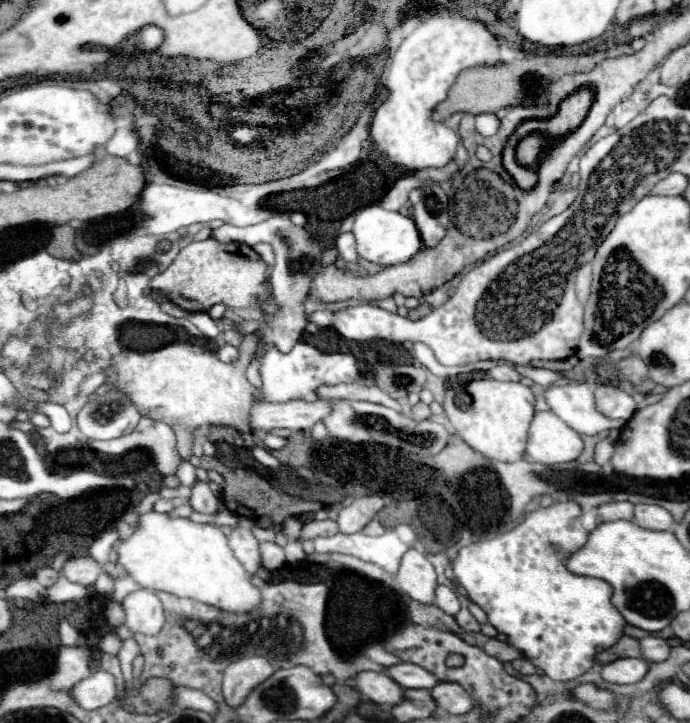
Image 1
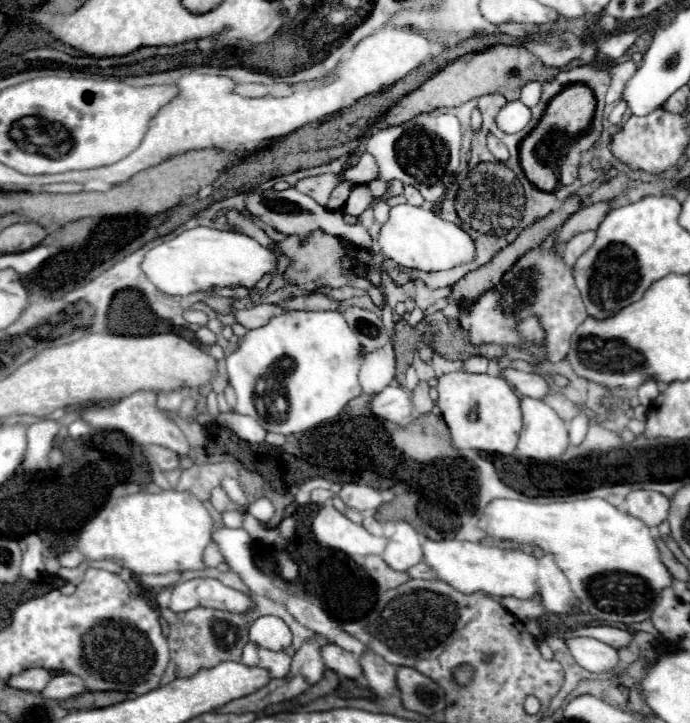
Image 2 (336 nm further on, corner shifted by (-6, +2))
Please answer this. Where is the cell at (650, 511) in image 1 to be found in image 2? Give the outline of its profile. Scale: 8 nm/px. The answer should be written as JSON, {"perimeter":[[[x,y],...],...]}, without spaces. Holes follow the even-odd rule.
{"perimeter":[[[635,490],[627,496],[625,506],[627,512],[639,520],[643,520],[647,526],[659,526],[667,520],[669,514],[669,498],[661,496],[659,492],[649,490]]]}

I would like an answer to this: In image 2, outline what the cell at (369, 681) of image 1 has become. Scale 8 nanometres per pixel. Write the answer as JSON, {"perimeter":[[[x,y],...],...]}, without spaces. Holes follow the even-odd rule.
{"perimeter":[[[325,644],[321,648],[321,656],[323,656],[327,668],[331,668],[333,672],[337,672],[343,678],[355,680],[355,678],[361,678],[363,676],[359,658],[355,658],[351,652],[339,648],[337,644]]]}

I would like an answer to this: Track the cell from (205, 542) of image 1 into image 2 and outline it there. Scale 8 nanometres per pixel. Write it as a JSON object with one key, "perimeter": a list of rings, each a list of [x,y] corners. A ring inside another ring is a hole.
{"perimeter":[[[165,490],[161,494],[137,492],[111,498],[79,532],[75,548],[89,560],[113,560],[119,566],[141,574],[199,572],[205,570],[203,550],[215,532],[213,518],[199,498],[189,492]]]}

